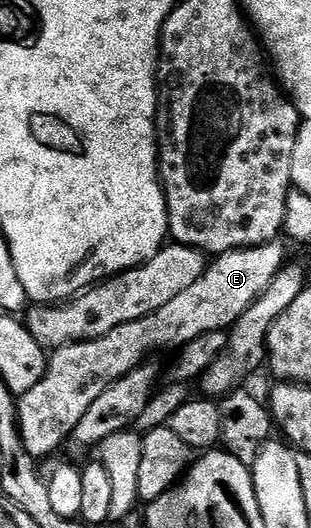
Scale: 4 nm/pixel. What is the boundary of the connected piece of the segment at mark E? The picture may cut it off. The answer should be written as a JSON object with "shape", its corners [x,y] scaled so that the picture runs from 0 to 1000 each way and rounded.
{"shape":[[[887,456],[701,485],[646,527],[621,532],[621,540],[608,540],[608,547],[592,547],[572,563],[556,563],[543,578],[505,585],[505,593],[376,616],[376,623],[338,631],[338,638],[212,650],[186,659],[154,678],[151,703],[132,722],[55,756],[61,818],[87,856],[116,873],[138,873],[148,862],[170,860],[212,831],[238,826],[248,801],[273,790],[273,782],[286,782],[286,767],[299,767],[338,737],[389,722],[418,703],[463,693],[495,665],[559,667],[659,631],[730,627],[752,619],[910,511],[926,485],[904,462]]]}

